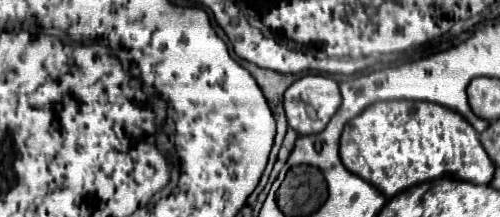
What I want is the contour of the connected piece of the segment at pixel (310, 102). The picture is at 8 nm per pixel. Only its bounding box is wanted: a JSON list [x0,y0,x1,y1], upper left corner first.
[284,74,342,136]

